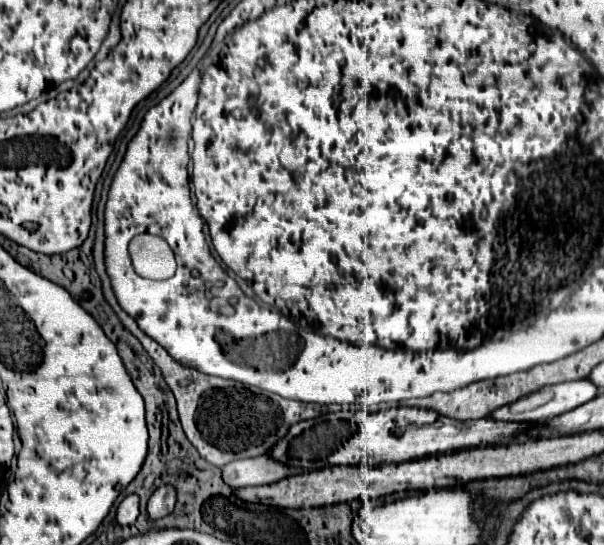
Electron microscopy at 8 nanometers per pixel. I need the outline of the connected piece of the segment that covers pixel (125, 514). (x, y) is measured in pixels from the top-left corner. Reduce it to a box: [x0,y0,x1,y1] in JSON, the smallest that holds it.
[116,494,138,526]

